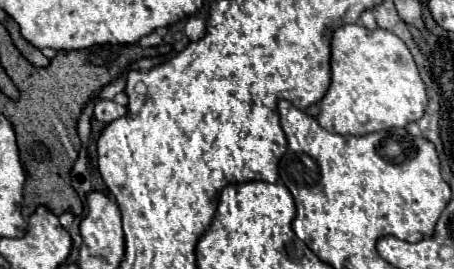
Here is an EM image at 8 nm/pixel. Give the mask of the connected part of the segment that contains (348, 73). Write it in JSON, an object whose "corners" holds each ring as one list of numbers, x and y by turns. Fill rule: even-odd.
{"corners":[[358,23,342,25,332,35,332,83,324,99,320,101,320,115,318,123,338,135,368,135,382,129,394,129,394,127,406,127,410,121,418,121,426,107,426,87,420,79,418,67,414,63,414,57,410,55,408,47,394,37,394,33,386,29,366,29]]}

